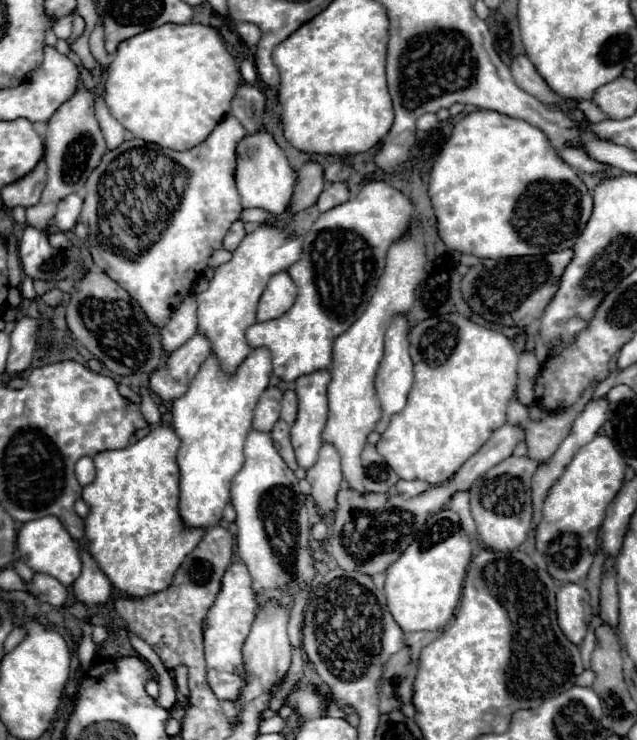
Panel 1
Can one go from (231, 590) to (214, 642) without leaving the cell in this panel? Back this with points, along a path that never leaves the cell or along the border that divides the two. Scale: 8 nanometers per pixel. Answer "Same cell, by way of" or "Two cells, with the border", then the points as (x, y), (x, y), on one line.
Same cell, by way of (220, 616)

